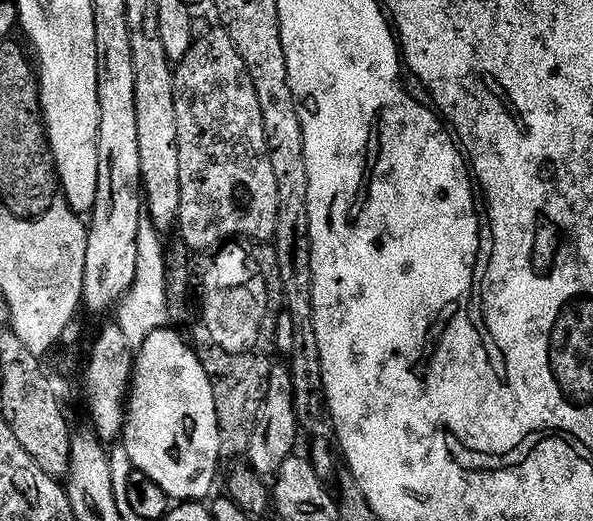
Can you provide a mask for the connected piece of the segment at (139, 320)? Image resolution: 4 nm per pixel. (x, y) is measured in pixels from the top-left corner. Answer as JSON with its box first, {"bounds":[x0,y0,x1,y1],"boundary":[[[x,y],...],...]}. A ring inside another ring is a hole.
{"bounds":[115,219,171,351],"boundary":[[[143,219],[139,223],[139,239],[137,240],[137,262],[135,263],[135,283],[126,291],[125,296],[121,298],[121,304],[116,306],[115,323],[123,331],[123,337],[127,340],[129,348],[133,351],[139,349],[146,341],[147,335],[155,331],[166,328],[170,324],[171,314],[167,307],[167,271],[165,270],[165,251],[166,246],[161,245],[161,237],[157,234],[155,226],[149,222],[149,219]]]}

